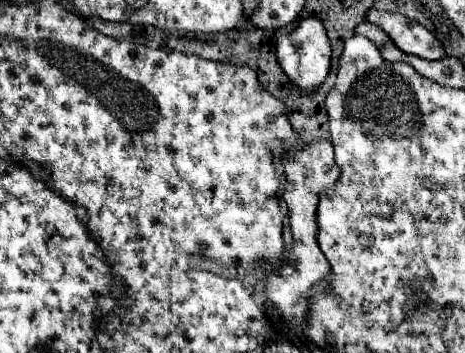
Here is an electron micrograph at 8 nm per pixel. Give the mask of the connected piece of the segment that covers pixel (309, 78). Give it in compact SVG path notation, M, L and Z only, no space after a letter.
M309 17L309 19L303 19L295 31L279 37L277 61L293 85L297 85L307 95L315 93L319 89L319 85L325 83L325 79L329 75L329 61L331 61L331 45L329 45L323 23L315 17Z

